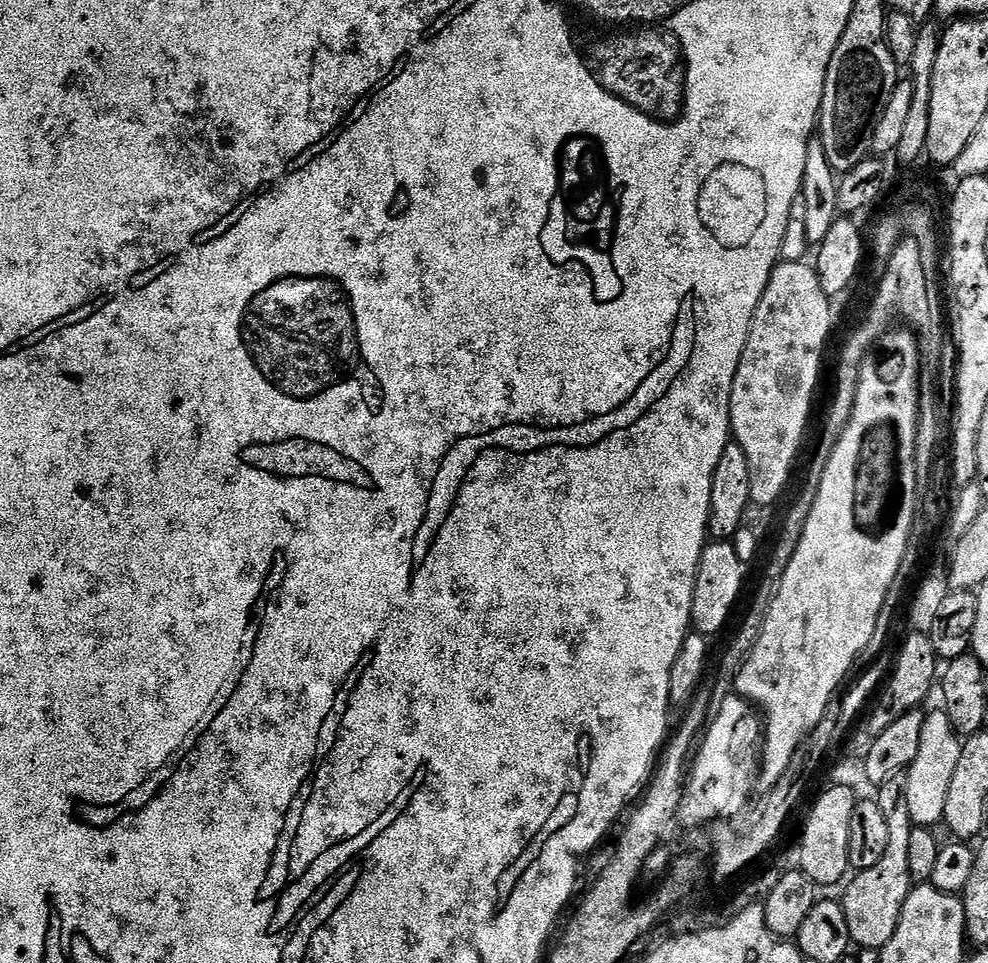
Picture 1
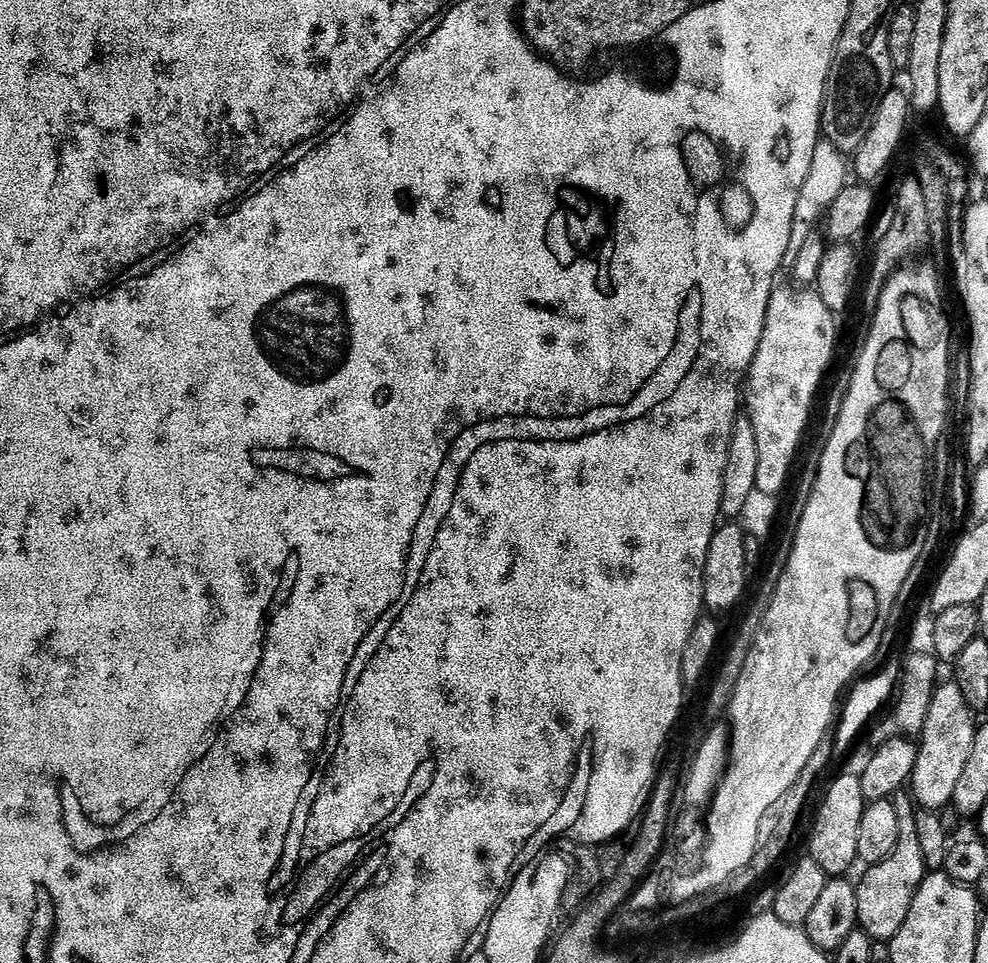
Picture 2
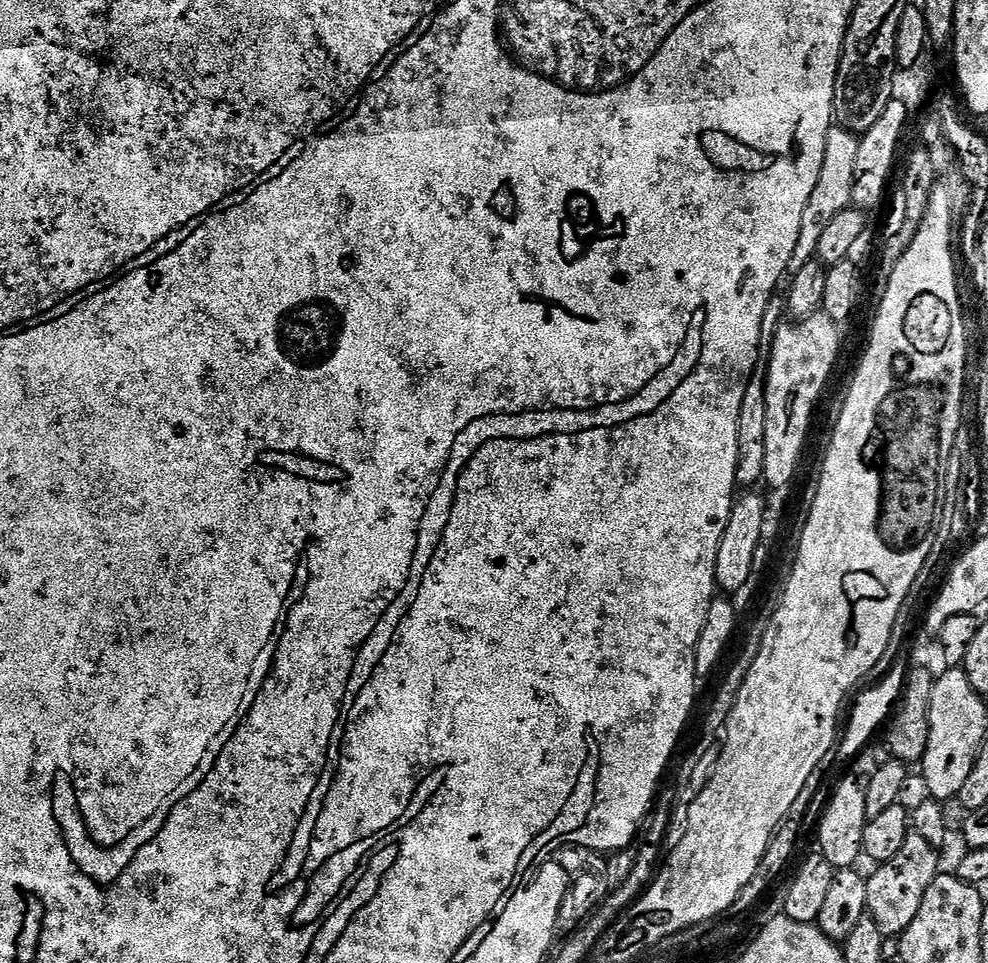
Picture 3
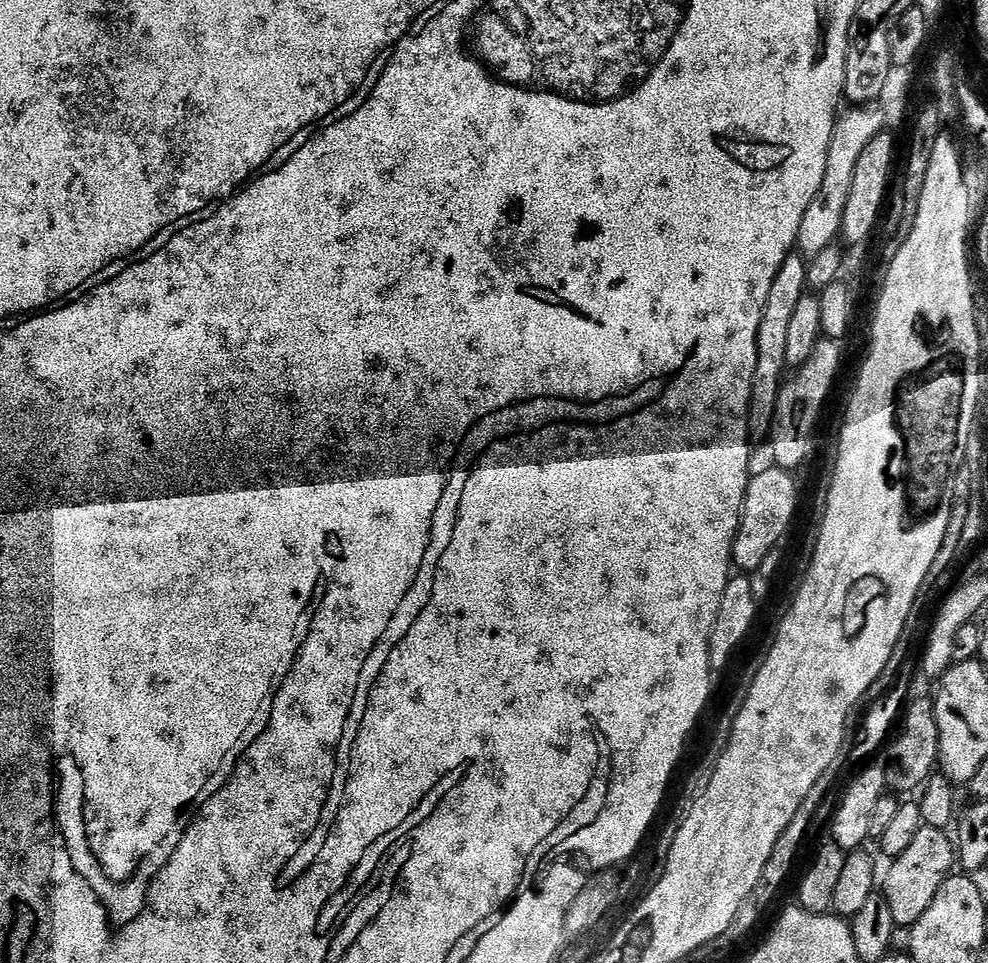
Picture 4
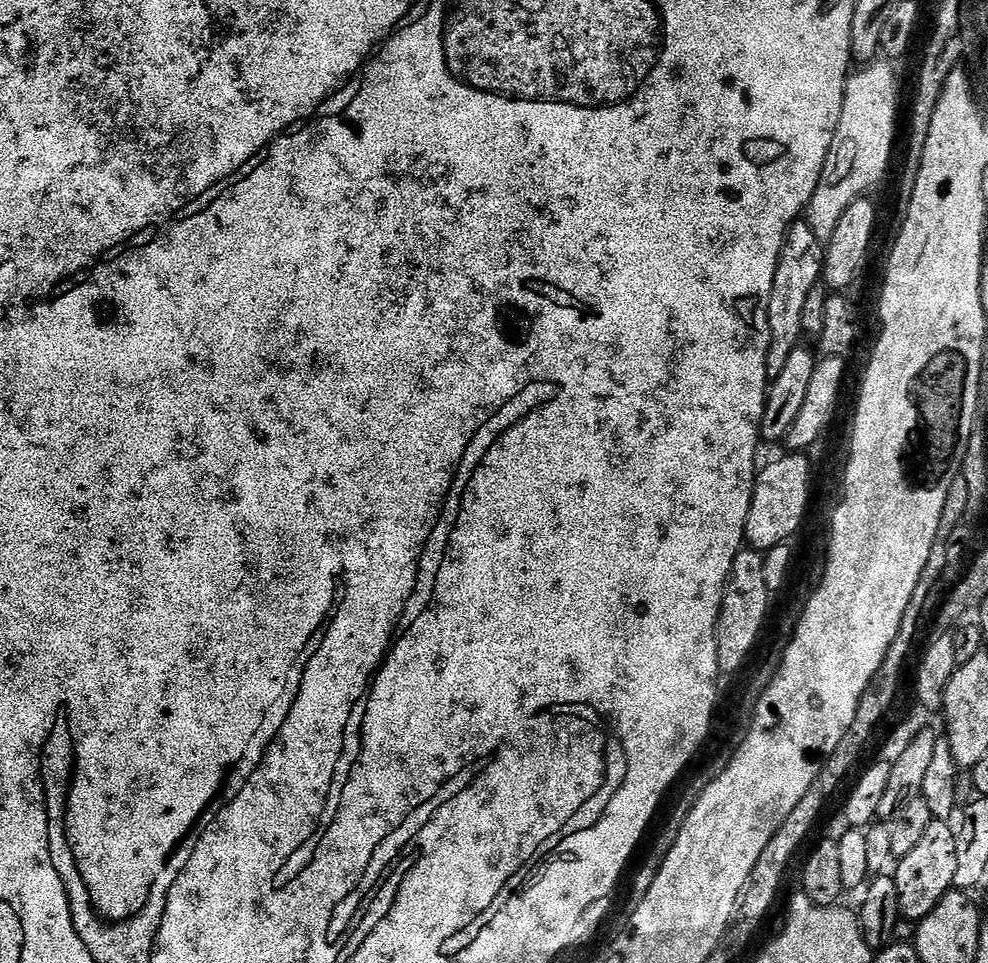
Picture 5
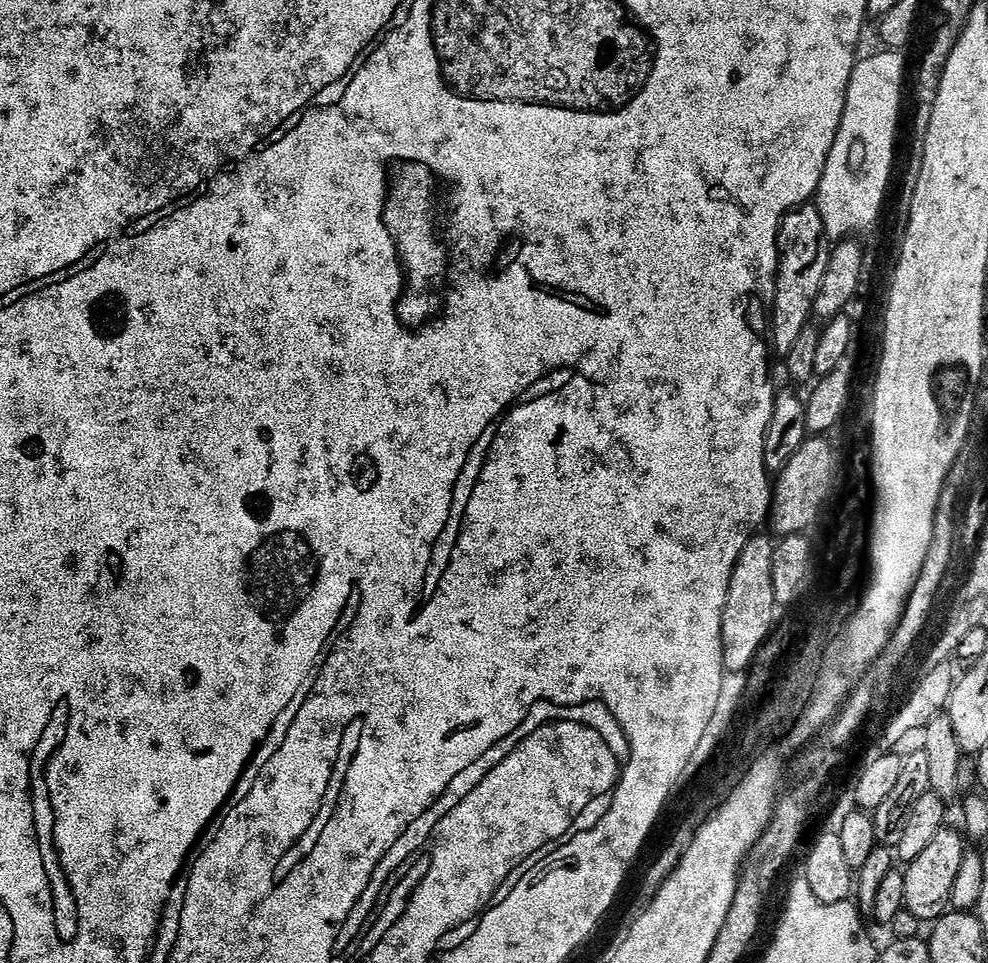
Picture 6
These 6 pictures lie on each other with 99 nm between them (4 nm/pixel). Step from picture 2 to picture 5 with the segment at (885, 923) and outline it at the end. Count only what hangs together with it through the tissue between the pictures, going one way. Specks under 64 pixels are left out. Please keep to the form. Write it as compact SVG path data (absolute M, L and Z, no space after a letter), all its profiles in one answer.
M933 819L915 846L899 857L900 865L894 871L894 879L898 886L900 914L905 921L919 922L926 919L941 898L953 891L954 870L958 870L958 836L952 833L952 826L949 821Z

